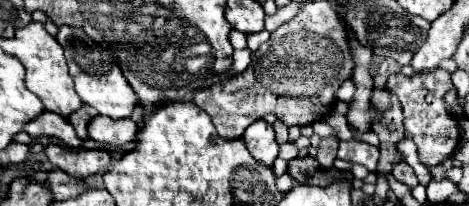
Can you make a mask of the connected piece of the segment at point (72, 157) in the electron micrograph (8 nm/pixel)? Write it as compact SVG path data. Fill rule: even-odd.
M48 145L46 157L74 179L88 179L90 175L106 173L112 167L112 159L106 151L64 151L64 147Z

